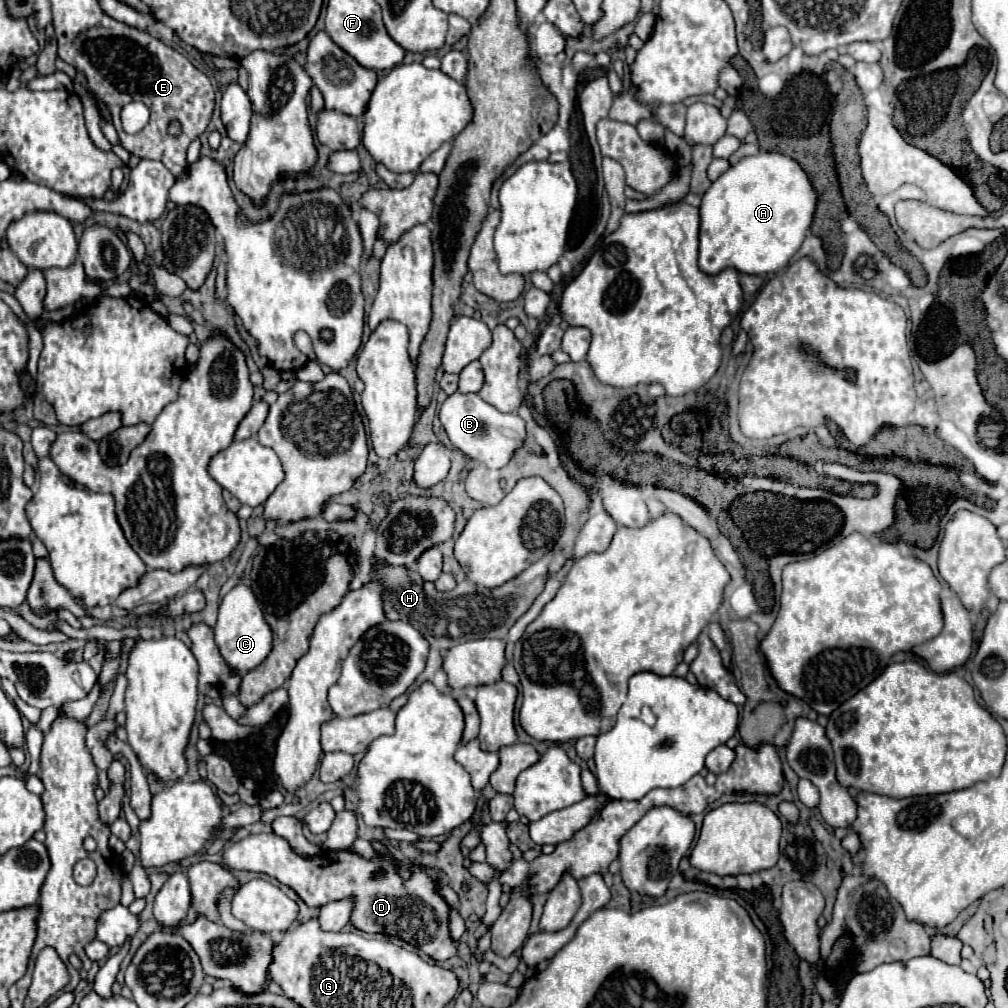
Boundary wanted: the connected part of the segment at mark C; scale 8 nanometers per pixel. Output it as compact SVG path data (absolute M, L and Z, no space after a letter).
M244 583L234 585L232 591L222 599L218 623L214 627L214 637L216 637L216 645L218 645L226 665L236 675L246 675L248 671L258 667L268 657L268 653L272 649L272 629L264 621L260 605L248 585L244 585Z

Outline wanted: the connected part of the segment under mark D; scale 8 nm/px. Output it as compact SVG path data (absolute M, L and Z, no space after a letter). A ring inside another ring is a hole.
M274 833L246 835L244 839L224 849L222 861L232 871L256 871L256 873L268 873L270 877L276 877L280 883L294 889L300 895L300 899L310 907L322 907L330 901L338 901L338 899L354 895L356 907L352 911L350 921L360 931L398 937L418 947L434 961L446 961L458 953L448 931L450 907L434 891L432 879L420 867L412 867L410 869L412 879L402 881L400 875L394 871L392 857L388 861L364 859L352 851L332 851L332 857L328 853L316 855L316 857L300 857L290 849L286 839ZM320 861L334 861L334 863L320 867ZM378 867L386 869L386 877L372 879L372 873Z

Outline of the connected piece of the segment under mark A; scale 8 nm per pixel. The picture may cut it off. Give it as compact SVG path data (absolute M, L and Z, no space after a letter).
M770 151L742 157L702 197L700 269L706 275L718 275L728 267L748 275L770 275L784 269L800 249L814 209L816 191L794 159Z

